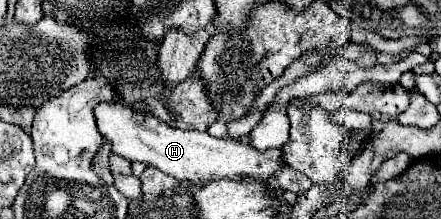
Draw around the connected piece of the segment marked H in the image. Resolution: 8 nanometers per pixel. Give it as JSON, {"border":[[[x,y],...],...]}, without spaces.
{"border":[[[102,103],[96,107],[96,121],[102,137],[112,145],[112,153],[160,169],[178,181],[188,181],[190,187],[206,185],[212,179],[238,179],[254,177],[260,181],[272,179],[282,167],[286,167],[282,149],[258,151],[250,143],[238,143],[232,139],[216,139],[210,133],[182,131],[168,127],[154,115],[140,115],[122,103]]]}

